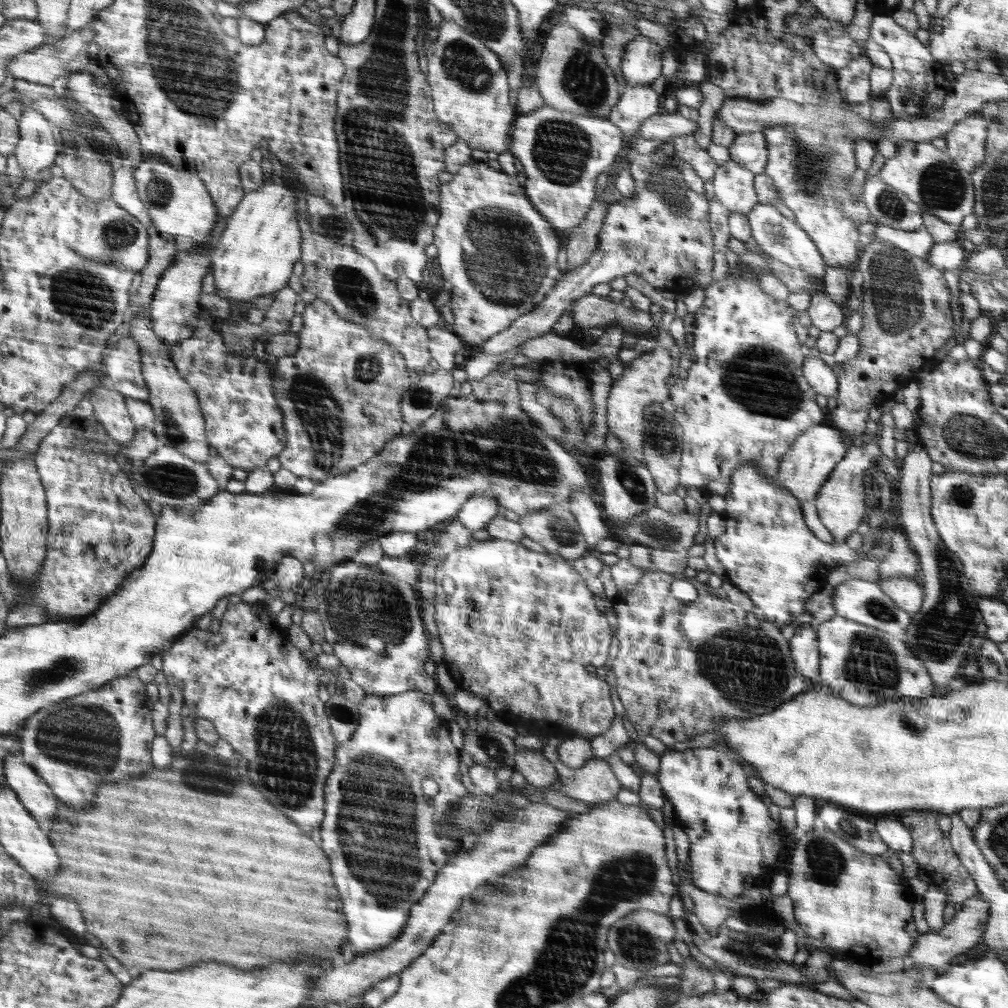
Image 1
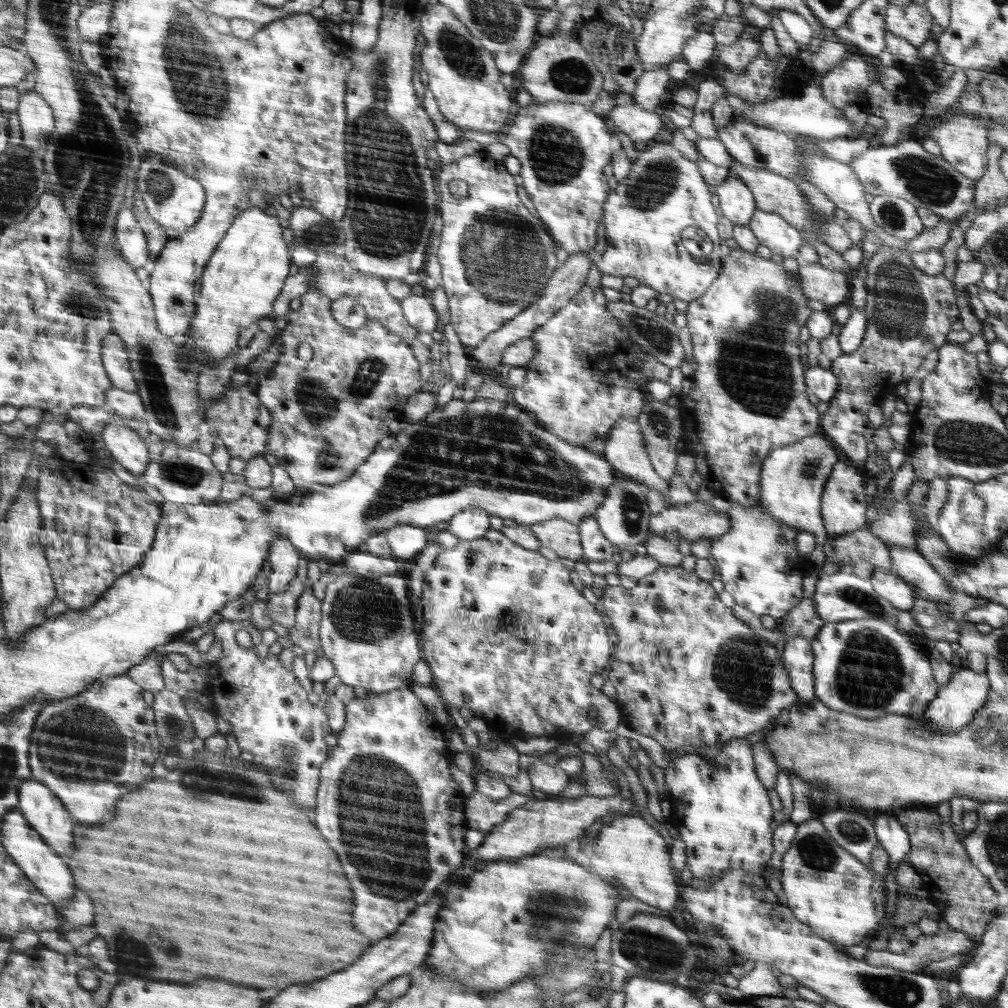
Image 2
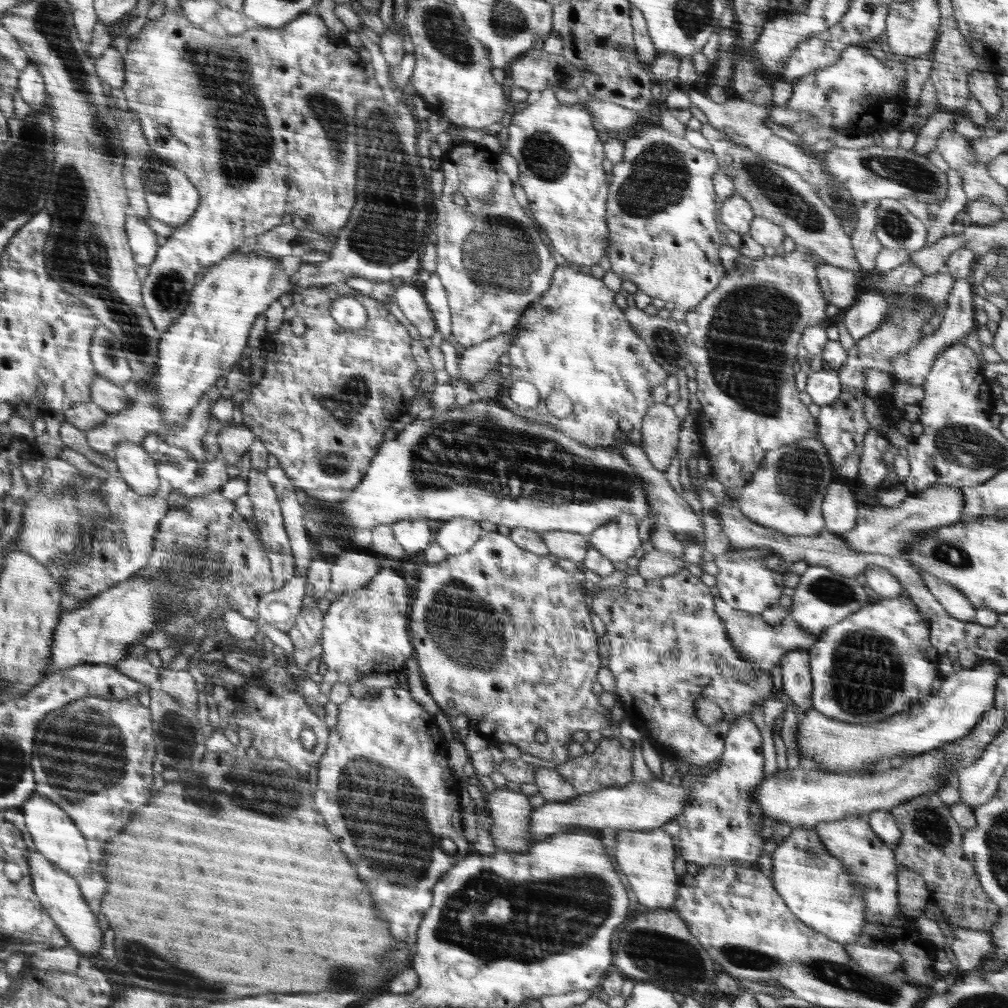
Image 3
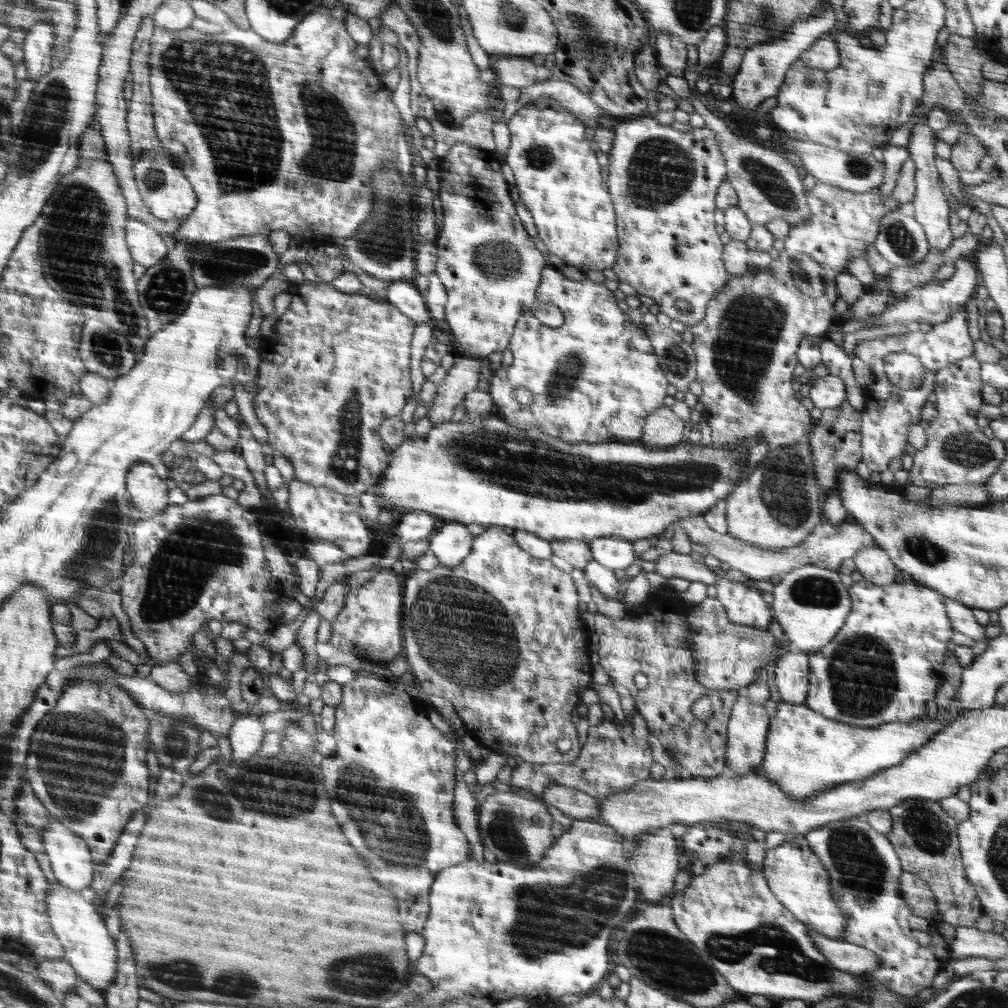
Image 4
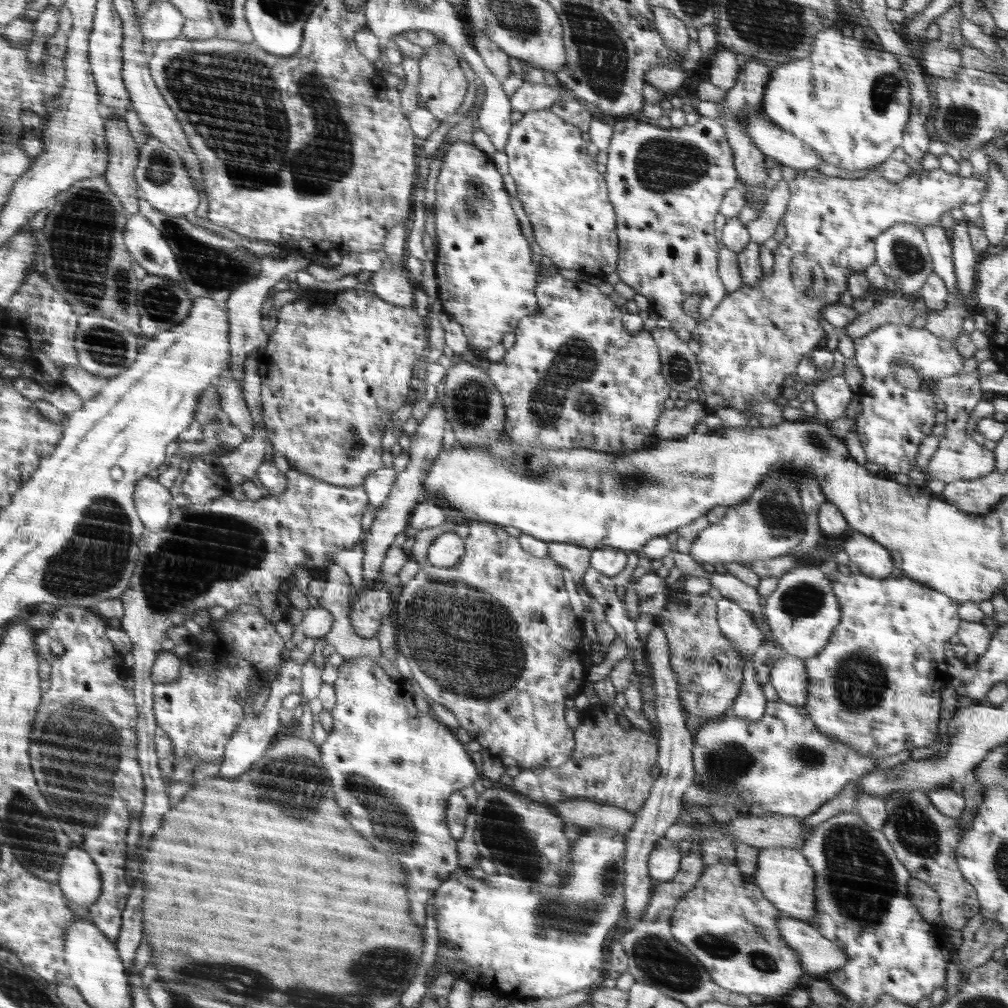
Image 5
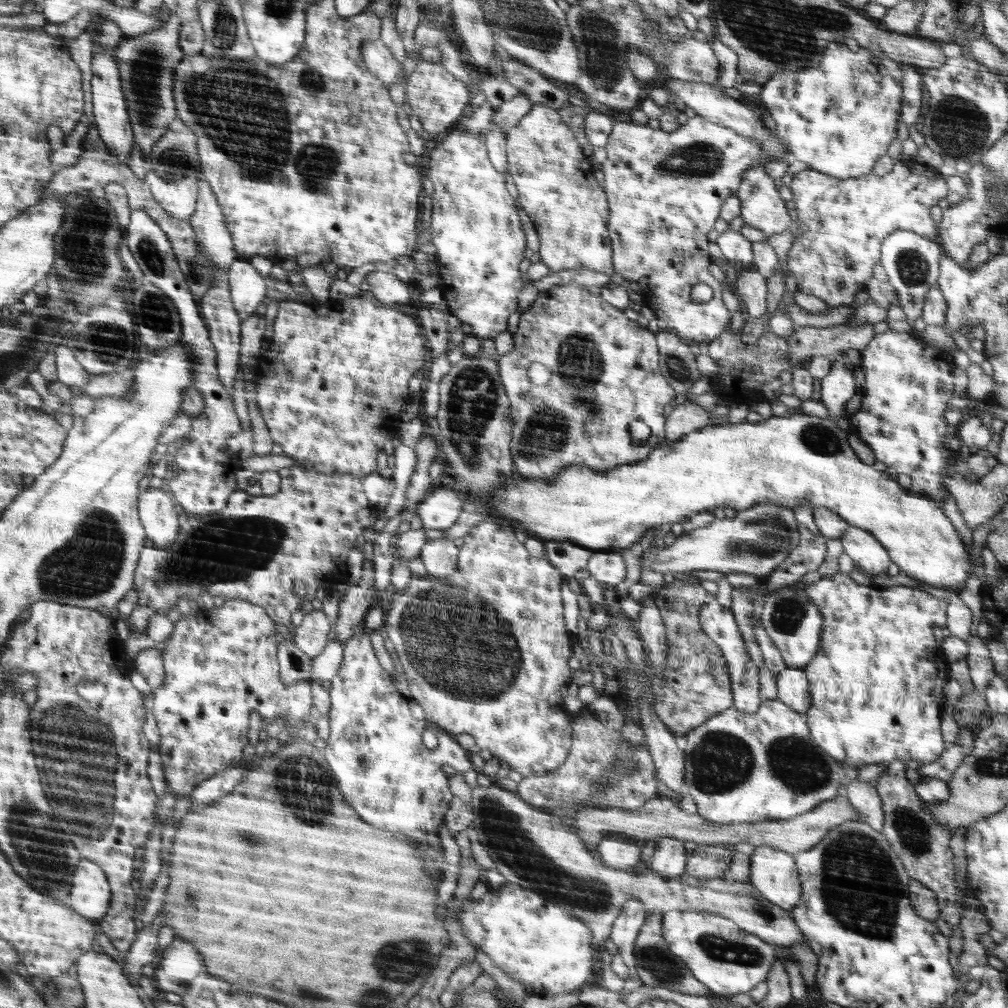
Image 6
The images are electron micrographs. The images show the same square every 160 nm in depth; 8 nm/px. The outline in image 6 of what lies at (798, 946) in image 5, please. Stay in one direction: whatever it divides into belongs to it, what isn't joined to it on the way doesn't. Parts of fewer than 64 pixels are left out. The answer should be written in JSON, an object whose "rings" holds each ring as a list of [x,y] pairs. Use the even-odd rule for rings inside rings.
{"rings":[[[496,783],[489,787],[478,785],[472,789],[471,805],[473,806],[472,827],[478,832],[478,842],[484,846],[488,856],[494,860],[496,868],[506,880],[536,891],[536,894],[544,896],[545,900],[556,902],[564,906],[564,910],[572,914],[580,914],[578,918],[586,918],[590,926],[594,926],[594,938],[597,944],[602,945],[610,936],[610,928],[613,922],[624,912],[626,901],[630,898],[637,898],[642,901],[645,911],[650,913],[657,910],[660,913],[668,911],[682,910],[706,910],[710,914],[722,914],[726,918],[732,919],[734,923],[750,934],[756,934],[766,942],[775,946],[788,948],[794,943],[806,943],[807,938],[799,929],[790,915],[790,911],[785,911],[779,906],[772,905],[767,901],[761,892],[752,883],[726,881],[720,879],[703,879],[696,875],[685,874],[676,878],[668,878],[658,873],[642,872],[642,874],[629,873],[625,869],[611,869],[596,860],[580,842],[580,837],[570,832],[570,828],[562,826],[561,818],[556,818],[552,814],[540,812],[534,808],[532,803],[528,803],[520,795],[502,789]]]}

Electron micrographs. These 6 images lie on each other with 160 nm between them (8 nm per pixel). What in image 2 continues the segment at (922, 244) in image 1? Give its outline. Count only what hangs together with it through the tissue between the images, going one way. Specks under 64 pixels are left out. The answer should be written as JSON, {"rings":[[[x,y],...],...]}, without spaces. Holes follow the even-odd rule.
{"rings":[[[736,115],[732,122],[728,122],[724,128],[717,130],[717,138],[724,144],[732,159],[736,159],[744,166],[769,170],[787,178],[801,176],[801,178],[809,179],[809,182],[812,182],[814,186],[820,187],[837,204],[837,208],[845,211],[849,217],[858,221],[866,232],[876,234],[878,240],[882,242],[882,247],[898,249],[905,247],[910,242],[910,240],[898,240],[898,238],[890,234],[890,231],[880,228],[874,223],[869,204],[864,197],[867,192],[857,179],[854,170],[850,168],[850,165],[832,158],[818,156],[818,154],[808,156],[800,148],[796,148],[794,139],[789,138],[786,134],[775,129],[754,126],[746,118],[738,118]]]}

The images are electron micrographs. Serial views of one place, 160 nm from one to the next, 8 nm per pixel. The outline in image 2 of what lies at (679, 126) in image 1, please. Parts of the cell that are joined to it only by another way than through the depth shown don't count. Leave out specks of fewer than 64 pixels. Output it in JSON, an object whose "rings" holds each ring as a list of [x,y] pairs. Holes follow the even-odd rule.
{"rings":[[[634,104],[615,105],[608,118],[614,129],[628,136],[632,142],[650,144],[663,128],[660,110],[646,111]]]}

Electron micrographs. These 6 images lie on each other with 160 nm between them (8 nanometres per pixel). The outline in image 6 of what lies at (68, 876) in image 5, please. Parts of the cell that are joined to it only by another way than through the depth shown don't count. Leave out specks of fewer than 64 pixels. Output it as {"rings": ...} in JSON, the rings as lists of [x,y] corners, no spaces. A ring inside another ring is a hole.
{"rings":[[[82,857],[72,878],[68,905],[91,921],[99,921],[108,912],[110,901],[108,875],[96,862]]]}

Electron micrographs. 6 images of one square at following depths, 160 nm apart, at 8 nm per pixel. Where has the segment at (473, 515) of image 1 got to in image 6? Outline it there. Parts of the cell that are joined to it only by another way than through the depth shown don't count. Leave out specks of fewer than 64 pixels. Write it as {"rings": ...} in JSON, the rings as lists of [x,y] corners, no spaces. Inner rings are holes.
{"rings":[[[430,540],[421,551],[420,559],[427,574],[438,579],[450,578],[456,569],[458,546],[454,540]]]}

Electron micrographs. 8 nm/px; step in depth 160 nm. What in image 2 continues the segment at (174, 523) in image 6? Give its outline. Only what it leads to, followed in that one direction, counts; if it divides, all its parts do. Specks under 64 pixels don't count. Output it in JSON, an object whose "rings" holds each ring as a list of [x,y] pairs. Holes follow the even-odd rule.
{"rings":[[[118,414],[109,418],[101,432],[105,448],[110,450],[111,458],[140,478],[149,466],[148,443],[134,432]]]}

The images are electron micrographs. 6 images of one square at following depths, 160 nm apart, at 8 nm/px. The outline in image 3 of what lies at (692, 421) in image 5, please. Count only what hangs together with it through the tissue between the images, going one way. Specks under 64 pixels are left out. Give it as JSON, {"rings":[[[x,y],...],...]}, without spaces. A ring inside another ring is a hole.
{"rings":[[[654,403],[641,424],[641,444],[656,470],[662,472],[677,456],[681,421],[666,403]]]}

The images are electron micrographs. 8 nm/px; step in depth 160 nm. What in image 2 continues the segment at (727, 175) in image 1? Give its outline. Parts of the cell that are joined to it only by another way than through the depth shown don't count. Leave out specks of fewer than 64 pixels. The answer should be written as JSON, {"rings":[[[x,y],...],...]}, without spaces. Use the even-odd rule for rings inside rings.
{"rings":[[[730,172],[726,180],[715,187],[715,192],[719,210],[732,225],[749,225],[758,209],[752,192],[735,172]]]}

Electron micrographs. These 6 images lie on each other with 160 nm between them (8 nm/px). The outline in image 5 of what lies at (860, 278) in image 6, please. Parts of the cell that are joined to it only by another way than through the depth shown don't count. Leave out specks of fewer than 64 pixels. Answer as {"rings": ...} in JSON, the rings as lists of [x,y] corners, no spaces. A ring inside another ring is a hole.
{"rings":[[[931,169],[922,171],[910,171],[906,178],[893,183],[890,179],[884,178],[881,171],[870,171],[863,178],[846,179],[836,176],[827,176],[820,171],[807,170],[798,171],[796,177],[787,182],[791,195],[790,202],[784,216],[784,225],[786,226],[786,237],[784,240],[779,242],[778,247],[775,249],[775,267],[774,272],[770,276],[763,277],[760,283],[755,286],[748,286],[743,284],[738,290],[731,292],[728,297],[726,297],[720,305],[717,306],[716,312],[713,316],[705,319],[704,328],[702,330],[702,335],[700,335],[700,352],[696,355],[699,369],[701,372],[701,379],[698,387],[702,388],[704,394],[706,395],[706,402],[704,402],[707,414],[714,414],[719,416],[722,423],[719,426],[722,427],[732,427],[732,428],[742,428],[743,426],[749,426],[750,418],[758,418],[763,427],[771,427],[774,425],[781,425],[784,422],[782,418],[782,410],[789,405],[786,402],[786,398],[782,396],[782,388],[784,388],[784,378],[792,372],[797,372],[797,366],[800,364],[802,359],[808,354],[812,354],[817,348],[825,346],[827,342],[826,337],[826,326],[822,326],[822,322],[826,322],[824,314],[822,314],[823,306],[836,305],[838,306],[842,302],[842,298],[846,298],[846,294],[850,294],[849,291],[849,276],[854,273],[863,273],[866,268],[870,265],[874,265],[876,261],[876,240],[880,237],[885,230],[888,230],[892,225],[897,225],[898,223],[907,223],[914,225],[921,231],[925,226],[938,225],[940,221],[940,216],[949,212],[952,209],[960,208],[963,204],[980,204],[982,200],[981,196],[987,187],[987,182],[983,177],[972,174],[970,176],[960,177],[958,174],[952,174],[946,172],[942,169]],[[798,254],[804,254],[814,258],[822,267],[825,274],[826,288],[824,293],[818,298],[810,297],[810,294],[798,290],[798,282],[794,282],[794,258],[798,258]]]}

